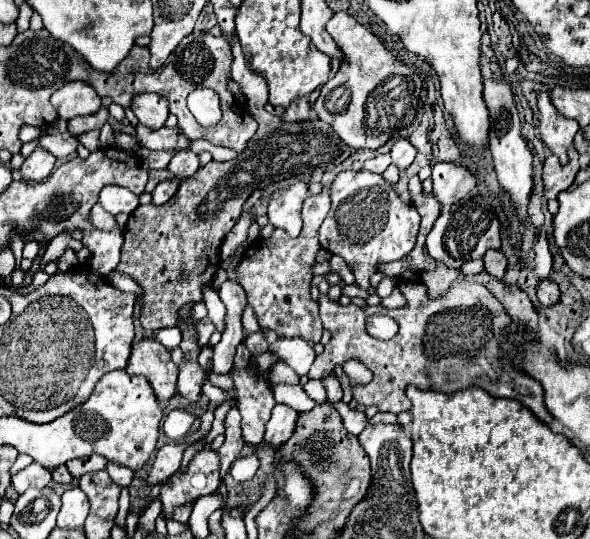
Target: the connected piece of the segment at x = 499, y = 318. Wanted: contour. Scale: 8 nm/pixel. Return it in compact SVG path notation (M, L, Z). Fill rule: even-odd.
M456 280L446 294L430 298L424 284L400 282L400 292L404 294L406 304L396 310L388 310L380 304L366 308L354 304L342 306L340 302L332 302L328 294L320 294L320 320L324 328L332 334L332 340L324 346L324 352L316 356L308 378L322 380L324 374L334 372L338 364L360 360L366 368L372 370L374 378L370 380L370 384L352 386L352 396L358 404L378 406L380 412L400 414L404 410L410 410L410 400L404 390L412 382L422 390L440 392L456 392L476 384L496 398L520 400L546 426L552 422L552 416L544 406L542 386L534 378L516 370L508 360L504 360L498 338L502 330L512 328L512 318L482 284ZM368 314L392 316L400 326L398 334L392 340L376 340L368 336Z

